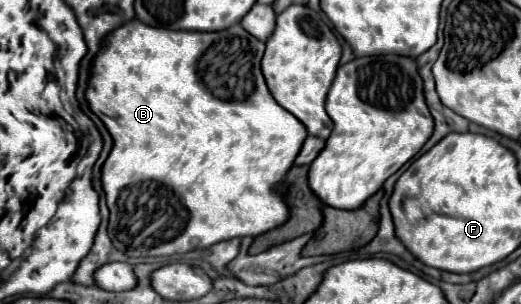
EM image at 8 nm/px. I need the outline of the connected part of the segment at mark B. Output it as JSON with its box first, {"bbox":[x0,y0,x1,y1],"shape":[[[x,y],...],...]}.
{"bbox":[86,19,308,257],"shape":[[[132,19],[108,35],[102,53],[94,61],[86,97],[90,109],[104,121],[104,125],[108,127],[114,139],[114,147],[102,165],[102,187],[110,209],[108,235],[118,251],[122,251],[128,257],[164,257],[174,253],[186,253],[234,237],[258,237],[270,229],[276,229],[288,219],[288,207],[284,205],[284,199],[280,197],[276,185],[284,181],[288,169],[294,165],[294,159],[300,153],[302,143],[306,141],[308,131],[290,111],[286,111],[276,103],[270,89],[266,87],[264,75],[260,71],[264,49],[266,45],[260,39],[252,37],[246,29],[242,29],[242,25],[232,25],[230,29],[216,31],[216,33],[200,33],[200,31],[168,31]]]}

